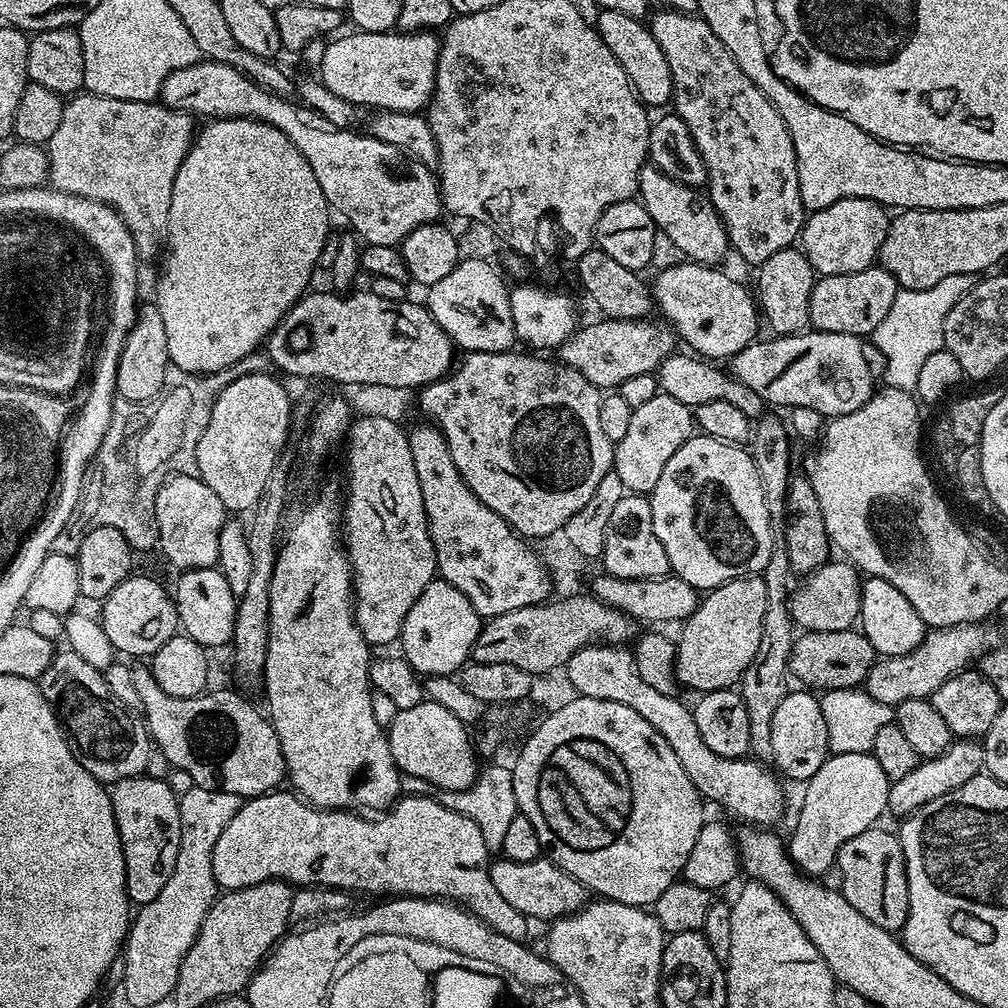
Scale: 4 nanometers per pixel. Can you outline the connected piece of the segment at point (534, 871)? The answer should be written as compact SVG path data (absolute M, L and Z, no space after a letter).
M496 858L490 864L490 878L498 894L514 906L523 916L551 922L559 920L561 916L568 916L586 903L586 889L583 884L577 884L576 879L566 874L566 870L557 868L552 861L541 858L534 862L514 862Z

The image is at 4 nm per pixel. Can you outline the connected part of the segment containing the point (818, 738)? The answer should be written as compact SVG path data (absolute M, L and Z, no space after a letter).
M789 691L788 695L782 698L778 710L774 710L774 722L770 726L770 742L774 746L771 763L785 781L788 779L807 782L814 774L818 774L818 770L822 770L828 760L830 741L819 699L811 691L799 691Z

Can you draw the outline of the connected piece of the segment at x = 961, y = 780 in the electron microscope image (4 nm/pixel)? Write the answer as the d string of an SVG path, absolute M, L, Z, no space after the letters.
M956 738L943 756L936 756L933 760L921 759L919 764L902 778L891 781L888 790L887 811L893 812L896 818L909 816L916 812L926 802L934 802L934 798L942 798L942 794L950 794L950 790L958 790L970 778L981 775L984 768L984 745L976 738Z

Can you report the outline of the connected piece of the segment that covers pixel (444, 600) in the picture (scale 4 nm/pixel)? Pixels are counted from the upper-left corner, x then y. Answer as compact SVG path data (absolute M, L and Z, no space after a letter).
M437 578L422 590L422 598L410 606L398 644L404 647L404 659L421 677L452 676L469 663L481 627L482 618L474 606L470 606L470 598L466 598L462 590L450 586L450 582Z

